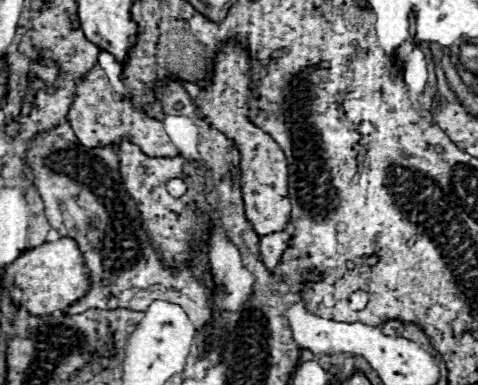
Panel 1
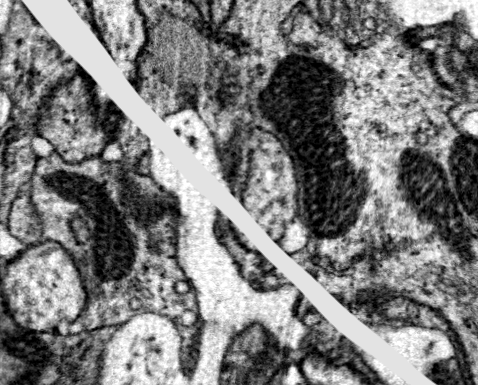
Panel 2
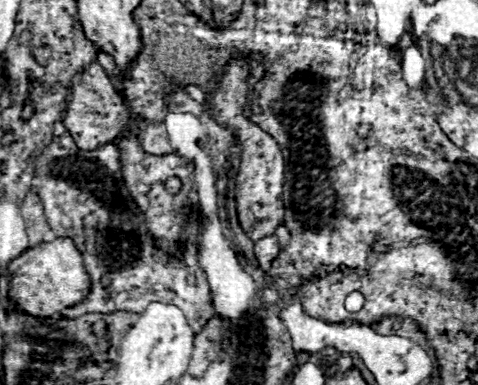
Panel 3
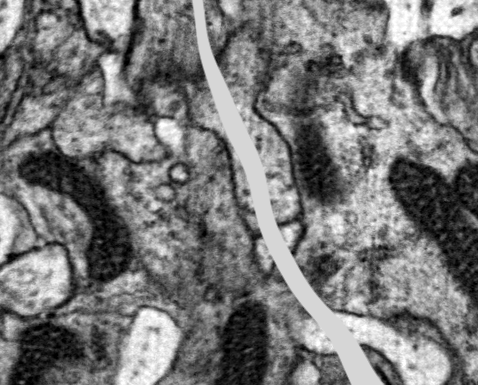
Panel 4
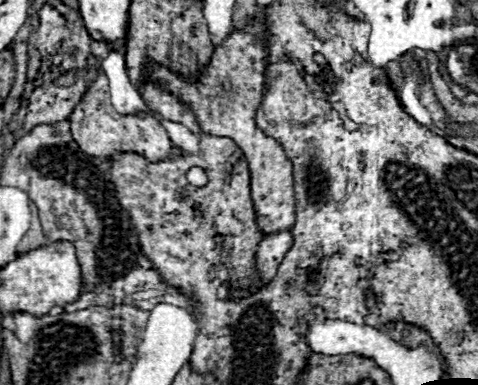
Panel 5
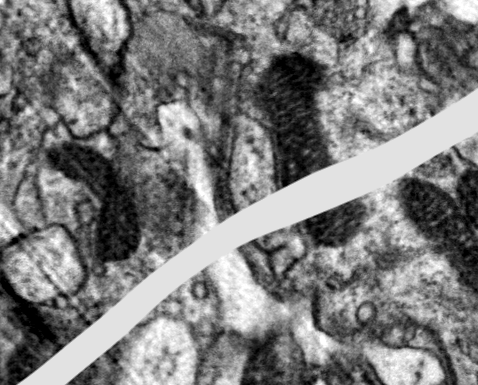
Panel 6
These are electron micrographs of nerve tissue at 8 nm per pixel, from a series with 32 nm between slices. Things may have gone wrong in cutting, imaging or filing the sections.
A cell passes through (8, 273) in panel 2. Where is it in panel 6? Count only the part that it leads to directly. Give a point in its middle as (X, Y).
(43, 264)

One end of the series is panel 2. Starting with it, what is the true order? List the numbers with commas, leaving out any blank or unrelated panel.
2, 6, 3, 1, 4, 5

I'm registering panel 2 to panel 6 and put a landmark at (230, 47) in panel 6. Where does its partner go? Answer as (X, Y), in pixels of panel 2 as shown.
(238, 51)

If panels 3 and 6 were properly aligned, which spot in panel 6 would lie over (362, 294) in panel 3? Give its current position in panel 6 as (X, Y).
(374, 305)

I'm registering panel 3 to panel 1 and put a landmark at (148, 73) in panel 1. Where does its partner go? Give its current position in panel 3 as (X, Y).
(150, 75)

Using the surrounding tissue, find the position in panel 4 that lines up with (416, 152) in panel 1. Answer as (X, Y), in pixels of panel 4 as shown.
(426, 149)

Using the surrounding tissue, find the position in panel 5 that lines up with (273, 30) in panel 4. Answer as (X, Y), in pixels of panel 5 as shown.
(262, 38)

